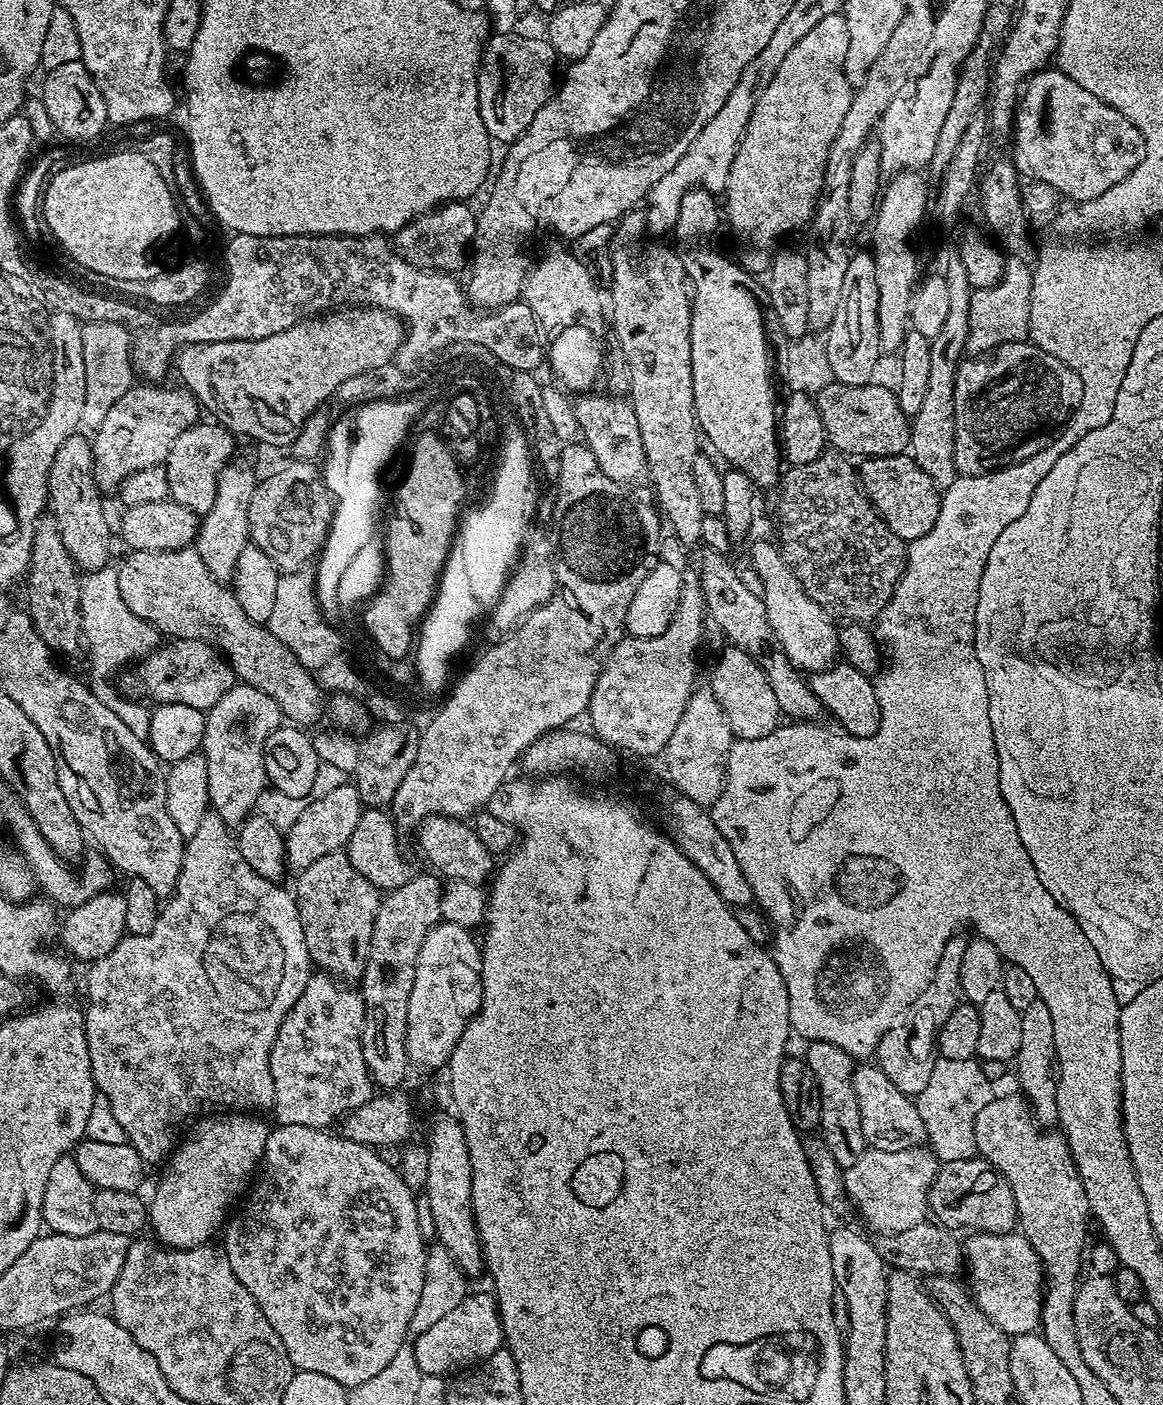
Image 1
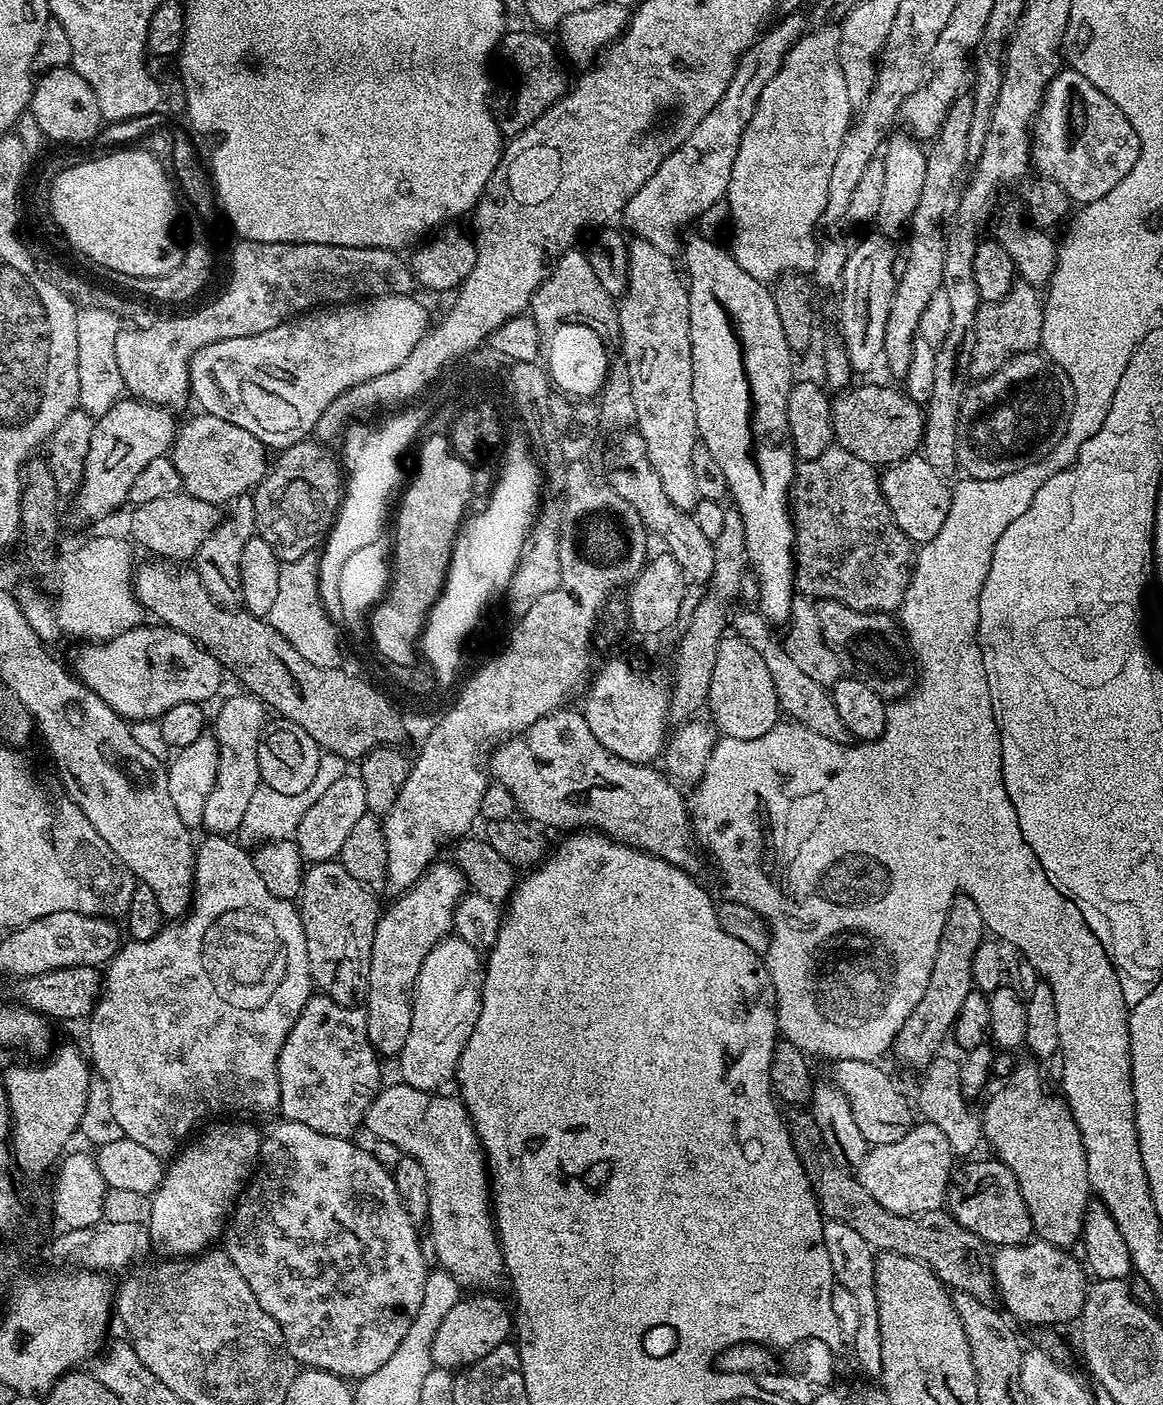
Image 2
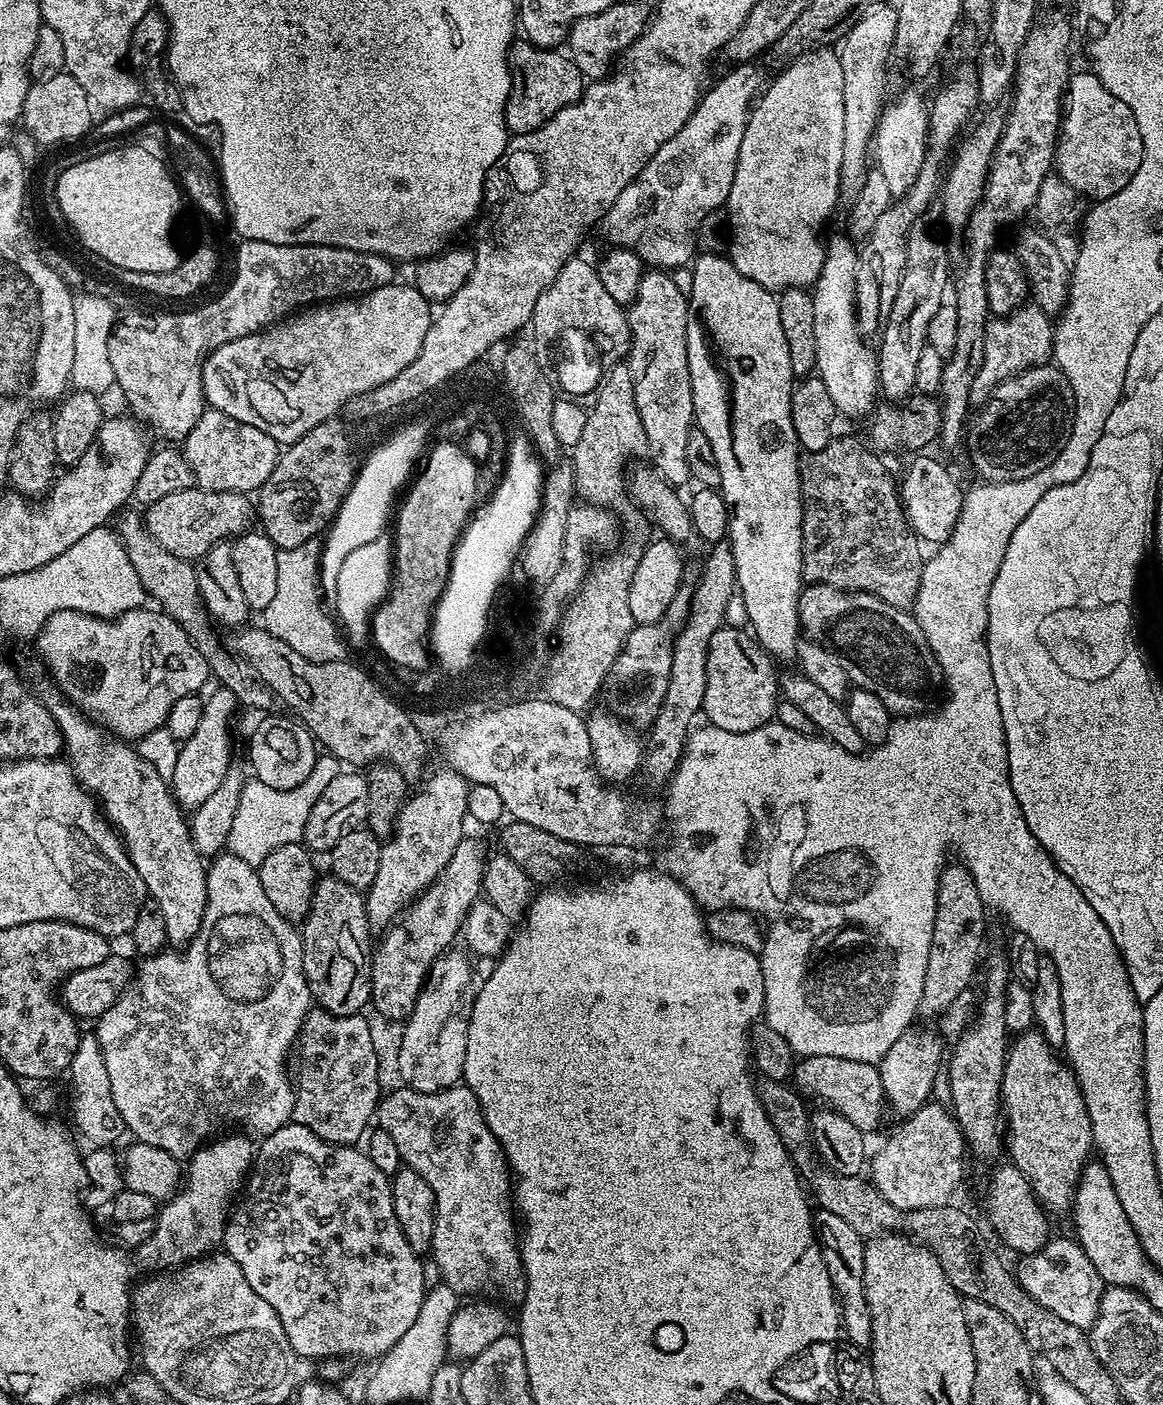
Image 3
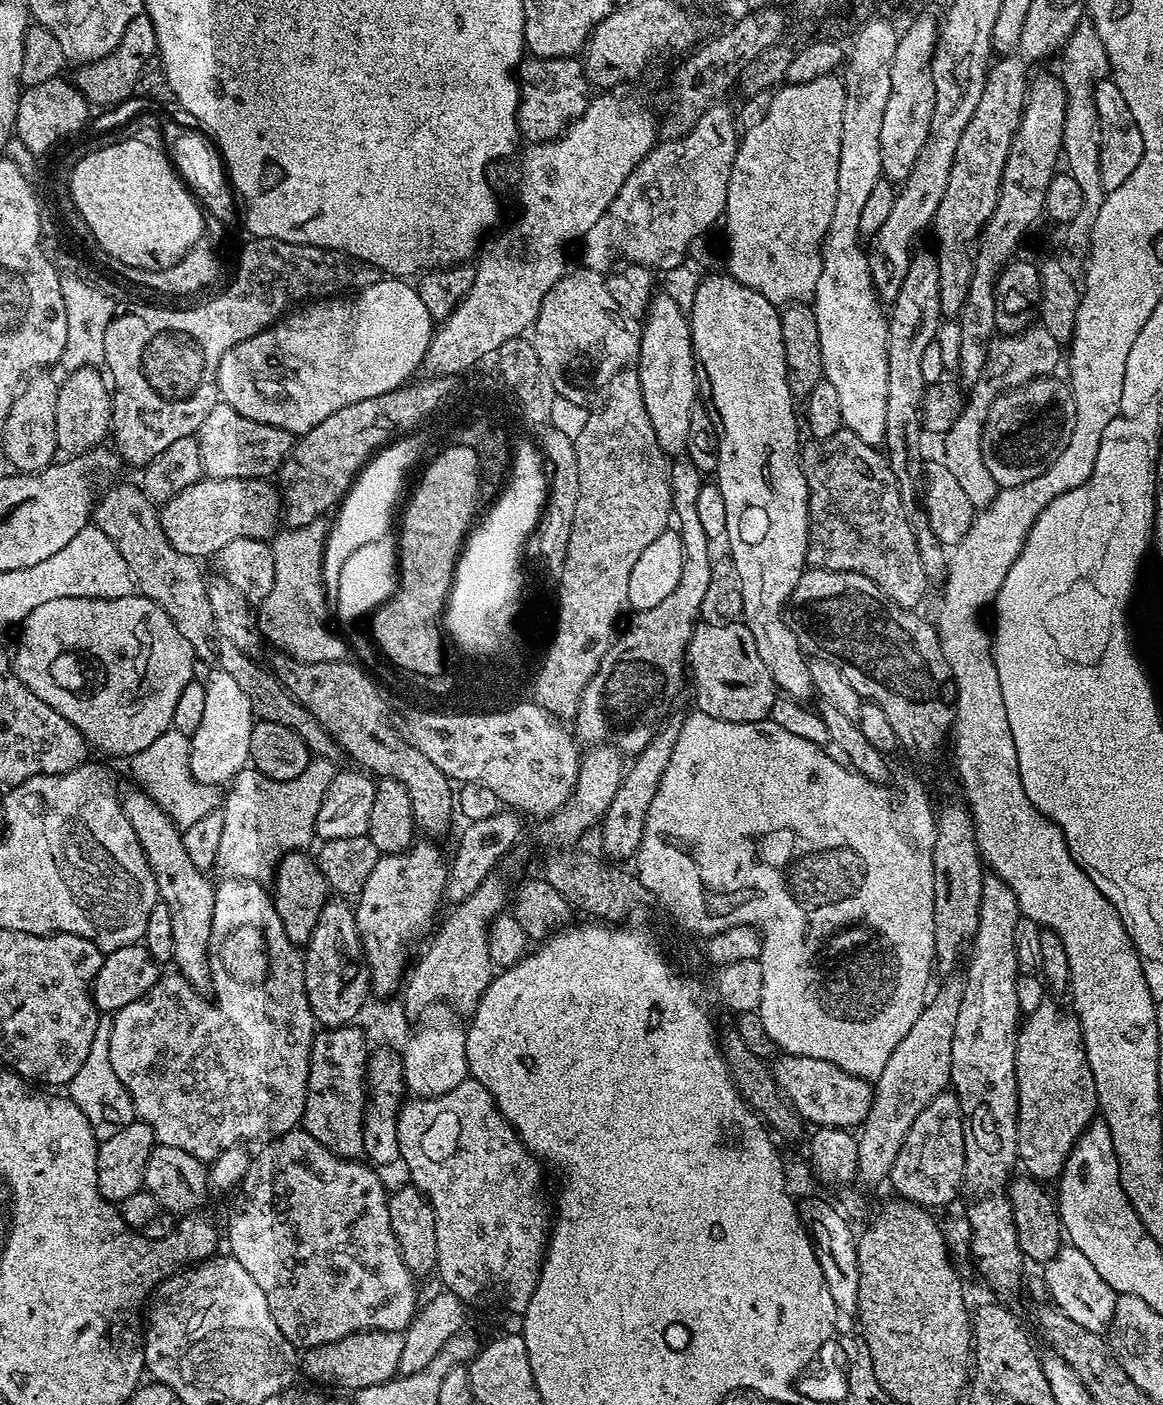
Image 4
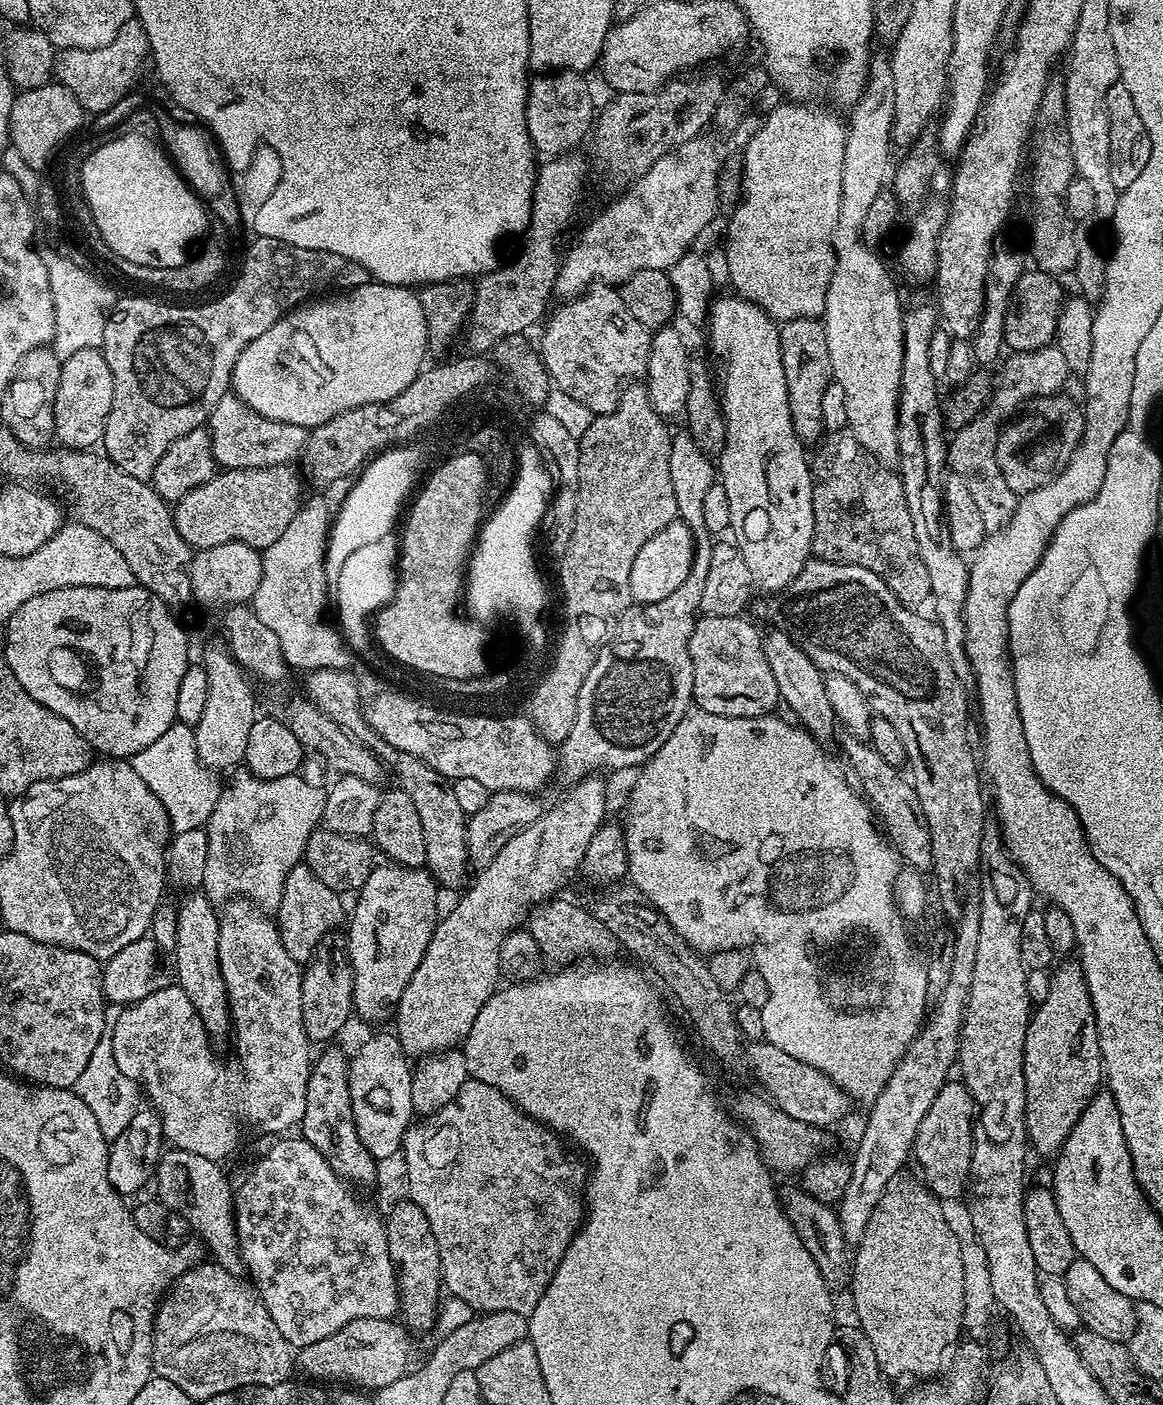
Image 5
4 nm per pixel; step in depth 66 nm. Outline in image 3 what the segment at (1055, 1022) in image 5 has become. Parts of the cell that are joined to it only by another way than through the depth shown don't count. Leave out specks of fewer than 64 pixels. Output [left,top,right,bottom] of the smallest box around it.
[1000,1031,1094,1214]

